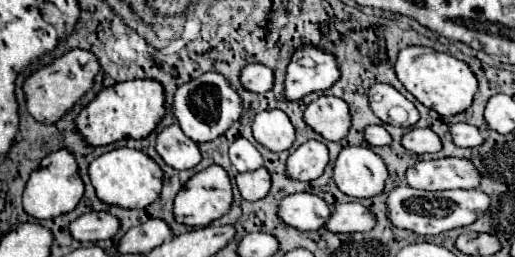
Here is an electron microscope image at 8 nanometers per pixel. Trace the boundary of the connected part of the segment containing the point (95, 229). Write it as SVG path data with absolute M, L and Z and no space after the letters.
M90 211L70 223L70 233L78 241L100 241L110 239L120 229L118 217L106 211Z

